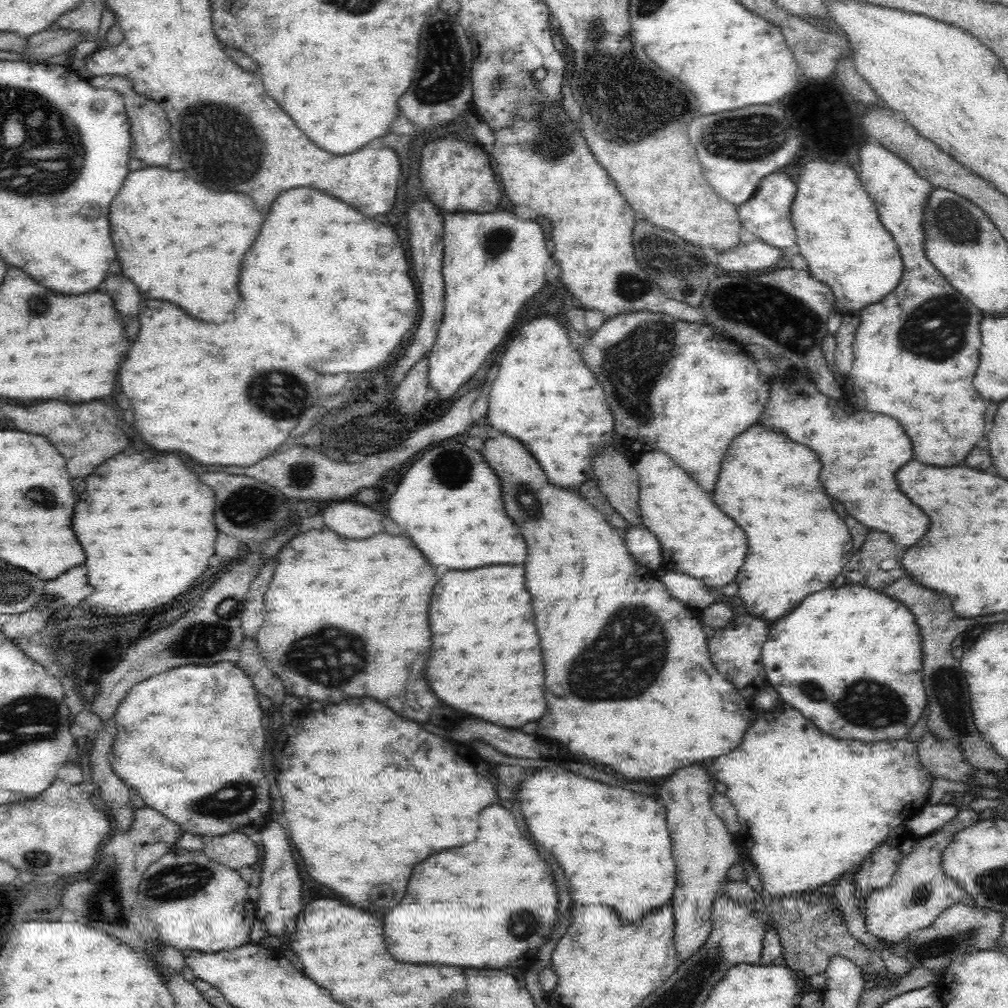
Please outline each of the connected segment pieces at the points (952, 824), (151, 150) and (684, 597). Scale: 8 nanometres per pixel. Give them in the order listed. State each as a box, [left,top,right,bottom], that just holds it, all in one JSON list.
[[862,805,981,944],[91,74,175,166],[652,568,717,610]]

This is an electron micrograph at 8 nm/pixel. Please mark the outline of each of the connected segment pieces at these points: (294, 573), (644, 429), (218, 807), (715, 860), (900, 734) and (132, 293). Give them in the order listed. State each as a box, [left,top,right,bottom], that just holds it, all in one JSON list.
[[257,526,462,728],[580,310,772,494],[108,663,272,837],[658,766,742,966],[761,584,926,740],[106,274,140,316]]

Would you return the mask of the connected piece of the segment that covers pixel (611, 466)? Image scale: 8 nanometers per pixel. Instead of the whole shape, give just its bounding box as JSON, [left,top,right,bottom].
[594,446,642,527]

